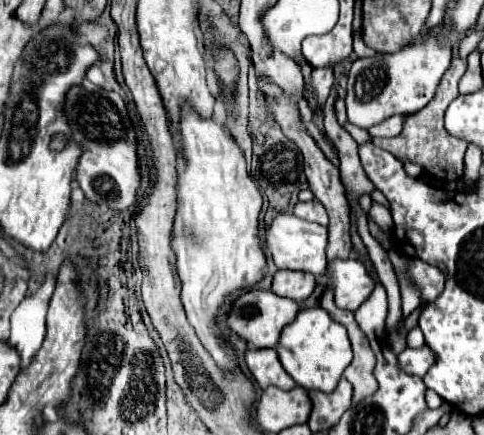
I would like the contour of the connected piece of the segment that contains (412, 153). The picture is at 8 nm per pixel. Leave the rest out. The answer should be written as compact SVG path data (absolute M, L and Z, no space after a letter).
M456 45L452 49L450 67L446 69L440 85L436 87L434 99L424 109L406 115L402 133L398 137L392 137L392 139L378 139L376 137L376 139L372 139L372 143L376 147L382 147L382 149L390 151L400 161L412 161L412 163L420 165L422 169L426 169L426 173L434 175L436 179L442 179L442 181L456 181L456 179L460 179L462 177L462 169L464 169L464 151L468 147L468 141L456 139L454 135L450 135L444 129L444 111L458 97L458 81L464 75L464 71L466 71L466 61L460 59L458 45Z

